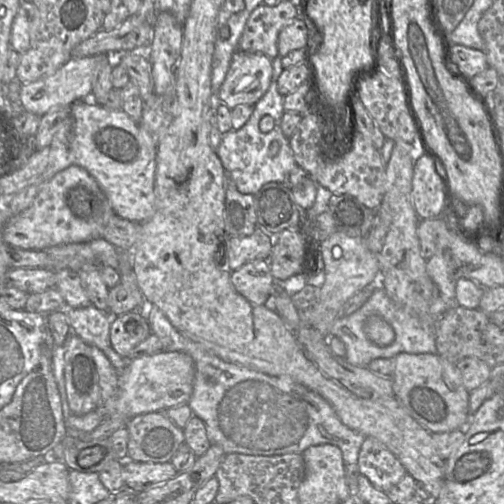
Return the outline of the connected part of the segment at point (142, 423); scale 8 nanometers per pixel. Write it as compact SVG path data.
M165 412L138 415L128 421L127 460L145 463L166 463L185 441L183 429L176 426Z

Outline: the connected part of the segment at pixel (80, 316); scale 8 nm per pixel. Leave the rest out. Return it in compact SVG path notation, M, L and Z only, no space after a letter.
M91 304L83 308L67 308L71 333L91 347L101 350L120 374L130 360L117 354L111 346L110 326L116 316L110 311L99 310Z

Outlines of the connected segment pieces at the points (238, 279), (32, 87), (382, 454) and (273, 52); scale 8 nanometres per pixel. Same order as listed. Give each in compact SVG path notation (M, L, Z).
M269 259L249 262L230 275L236 291L253 305L263 305L277 290Z
M96 56L71 58L53 74L22 85L20 99L24 110L41 117L56 108L71 106L77 101L90 99L95 68Z
M366 436L361 446L357 465L359 474L365 476L375 488L383 492L389 492L407 473L401 462L383 443L369 436Z
M282 1L275 6L260 4L250 14L241 38L239 50L278 57L277 38L281 29L298 16L301 4Z

